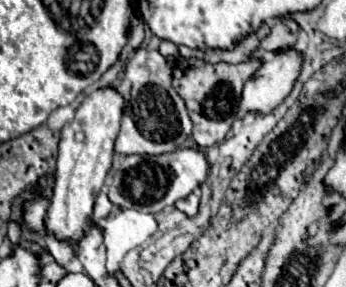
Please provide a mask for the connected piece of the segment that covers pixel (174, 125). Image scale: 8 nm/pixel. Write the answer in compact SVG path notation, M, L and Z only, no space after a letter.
M137 48L135 56L127 62L125 74L117 86L125 98L121 132L115 142L115 154L165 154L175 152L185 144L191 134L191 120L185 102L171 88L171 68L157 50Z

